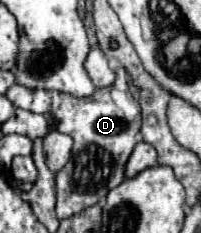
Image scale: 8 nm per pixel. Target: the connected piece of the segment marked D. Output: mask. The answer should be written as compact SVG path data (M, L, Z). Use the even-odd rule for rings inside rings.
M117 67L117 79L111 87L99 89L93 97L75 99L71 95L53 91L51 115L55 129L73 137L73 151L69 163L55 173L57 191L57 217L71 217L91 205L97 205L109 193L109 185L121 185L125 181L125 165L135 147L135 135L141 129L141 107L133 99L127 73ZM113 177L113 181L111 181Z

